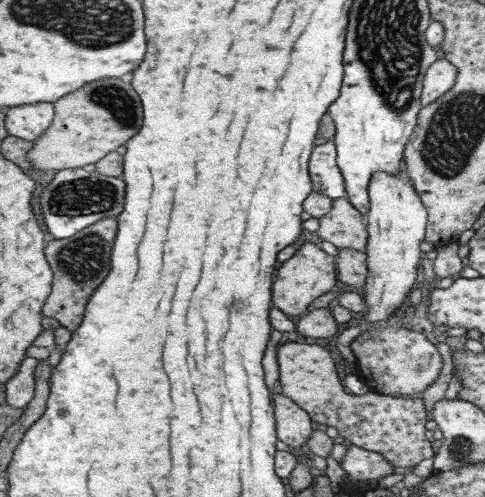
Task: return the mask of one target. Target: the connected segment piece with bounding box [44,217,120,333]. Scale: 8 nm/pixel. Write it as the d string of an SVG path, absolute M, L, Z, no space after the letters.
M110 217L86 228L72 238L55 238L49 242L47 254L50 263L54 264L53 270L57 273L57 280L54 281L54 292L46 302L44 316L57 319L62 326L73 333L82 326L94 293L112 273L112 254L117 243L119 228L119 219Z

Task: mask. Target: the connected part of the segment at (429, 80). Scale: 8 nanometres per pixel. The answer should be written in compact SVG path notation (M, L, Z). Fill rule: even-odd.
M440 55L439 59L433 62L426 71L424 90L422 90L422 106L428 106L440 96L444 96L454 86L456 76L458 76L458 67Z

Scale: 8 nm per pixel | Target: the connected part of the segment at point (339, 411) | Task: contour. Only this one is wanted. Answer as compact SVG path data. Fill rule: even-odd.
M293 338L278 350L285 393L292 397L313 422L336 427L339 434L351 444L364 450L382 454L394 466L414 468L422 460L433 458L432 443L426 439L426 408L421 398L402 398L372 393L356 398L346 394L340 382L336 362L330 352L316 343L306 344Z

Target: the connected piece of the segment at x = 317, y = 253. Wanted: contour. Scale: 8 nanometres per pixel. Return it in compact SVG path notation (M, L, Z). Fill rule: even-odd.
M304 242L298 254L285 262L279 270L278 280L274 286L274 304L291 316L304 316L308 306L322 294L330 292L336 284L334 258L311 242Z

